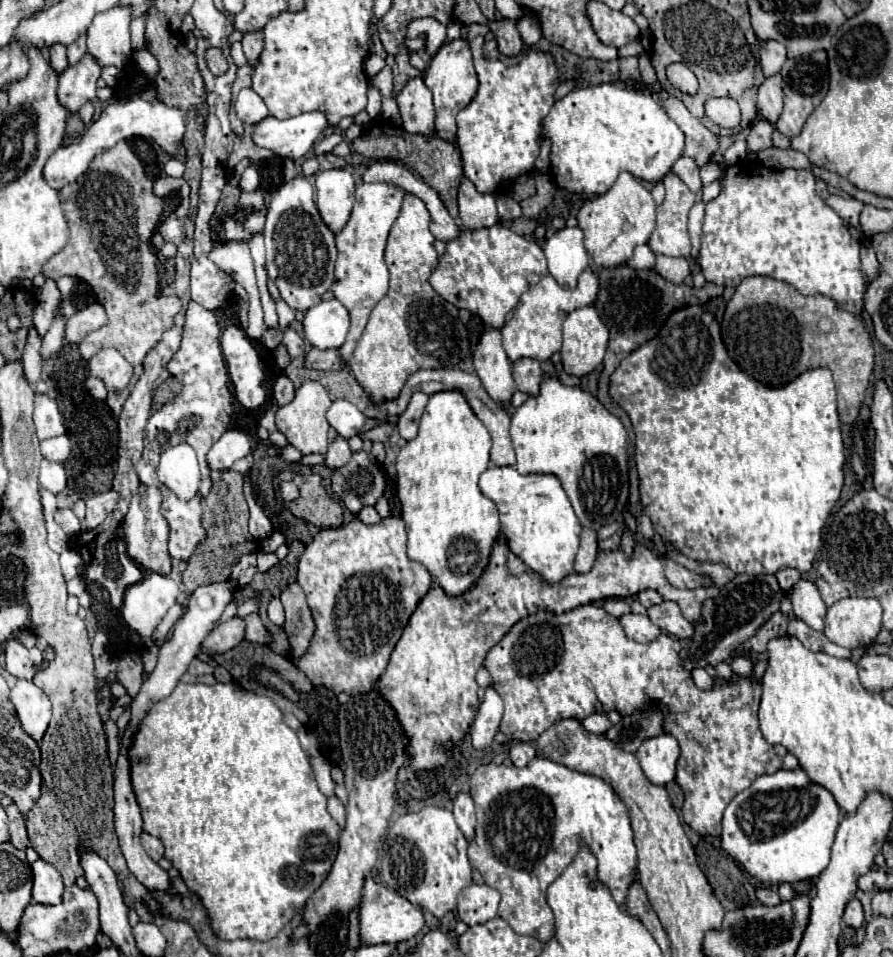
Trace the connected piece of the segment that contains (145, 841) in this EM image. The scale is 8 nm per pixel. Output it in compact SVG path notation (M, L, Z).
M143 832L143 834L141 834L141 846L143 846L143 850L145 850L155 862L159 862L159 860L163 858L163 842L161 842L159 838L153 838L151 834Z

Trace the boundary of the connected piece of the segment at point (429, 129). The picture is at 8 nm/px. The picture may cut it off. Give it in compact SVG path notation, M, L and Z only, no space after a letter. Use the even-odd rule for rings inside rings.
M421 78L411 80L401 90L401 94L397 96L397 104L403 118L403 128L409 134L435 136L435 108L431 92L421 82Z

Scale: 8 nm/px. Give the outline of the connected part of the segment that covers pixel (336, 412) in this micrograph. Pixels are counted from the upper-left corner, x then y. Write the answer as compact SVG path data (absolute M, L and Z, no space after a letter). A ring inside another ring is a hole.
M335 400L327 410L327 420L343 438L351 438L359 434L365 424L363 412L347 400Z

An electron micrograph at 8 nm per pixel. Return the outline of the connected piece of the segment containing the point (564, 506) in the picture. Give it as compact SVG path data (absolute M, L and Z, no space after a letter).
M489 466L479 478L481 492L491 498L499 508L501 534L507 538L509 548L531 568L537 570L547 582L559 582L573 572L573 558L579 548L581 524L573 512L569 496L565 494L561 482L553 474L519 474L515 466Z

